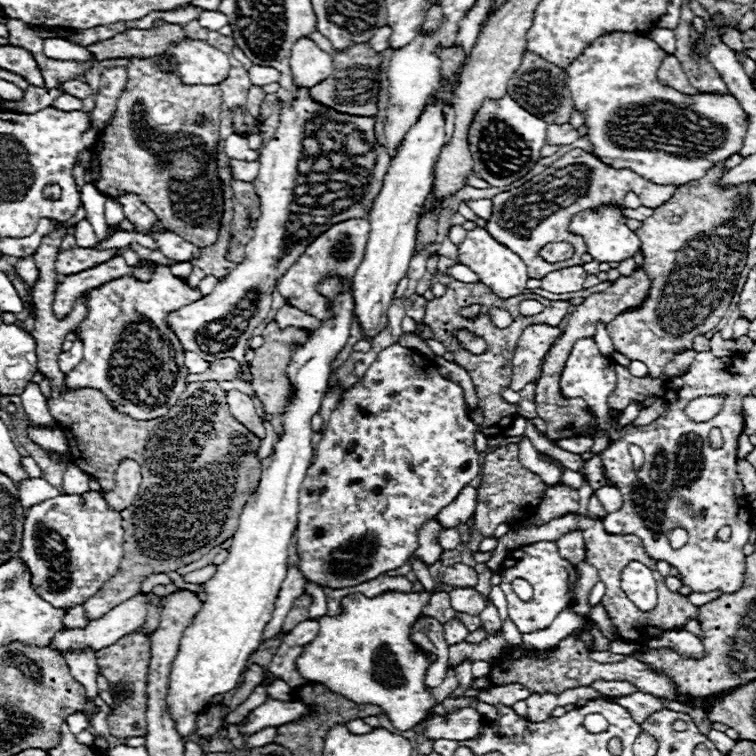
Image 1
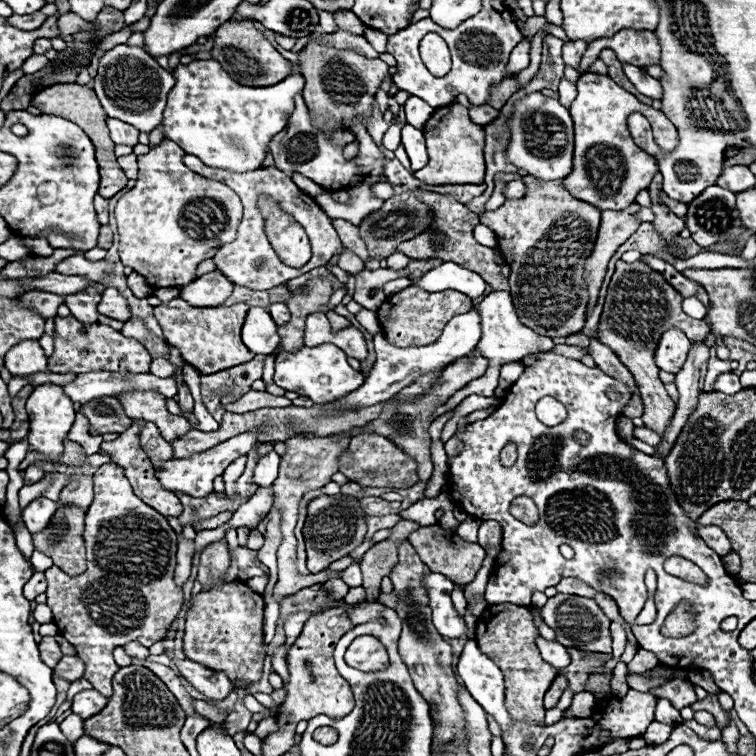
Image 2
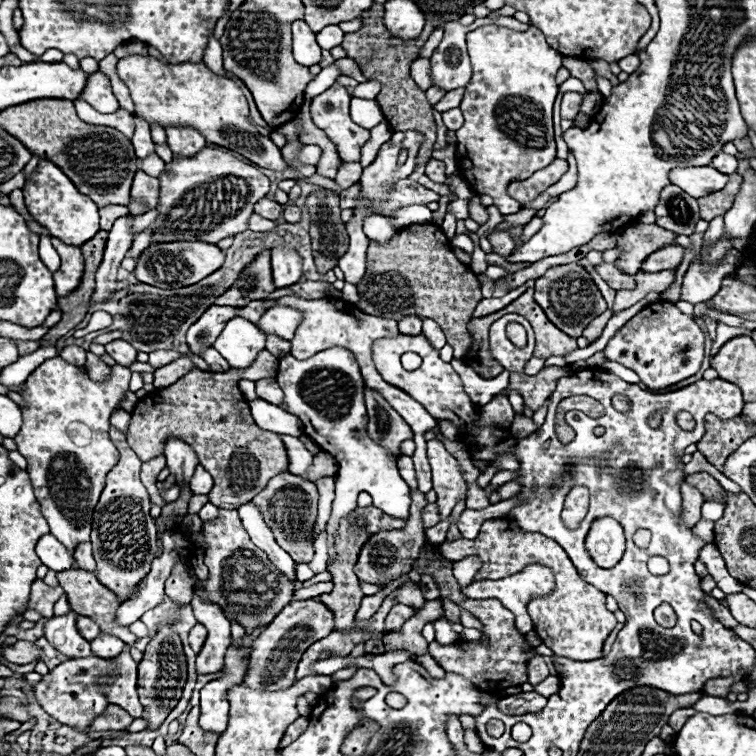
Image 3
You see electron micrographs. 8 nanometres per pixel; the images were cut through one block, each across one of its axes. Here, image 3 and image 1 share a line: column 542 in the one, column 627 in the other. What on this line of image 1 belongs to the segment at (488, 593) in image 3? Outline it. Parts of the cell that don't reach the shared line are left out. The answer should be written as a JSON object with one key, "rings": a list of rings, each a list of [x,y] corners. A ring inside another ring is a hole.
{"rings":[[[630,562],[622,571],[621,588],[640,610],[652,610],[656,606],[656,584],[646,566]]]}

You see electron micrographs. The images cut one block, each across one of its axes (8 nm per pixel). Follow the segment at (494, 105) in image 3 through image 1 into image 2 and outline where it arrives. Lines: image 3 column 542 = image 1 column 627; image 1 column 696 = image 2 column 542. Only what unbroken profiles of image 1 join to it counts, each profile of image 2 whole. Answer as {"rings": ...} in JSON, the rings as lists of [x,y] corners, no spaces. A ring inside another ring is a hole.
{"rings":[[[540,92],[528,94],[514,104],[514,116],[510,120],[510,144],[506,156],[512,164],[526,170],[530,176],[542,180],[562,180],[572,172],[574,154],[574,126],[568,108],[558,100],[546,98]]]}

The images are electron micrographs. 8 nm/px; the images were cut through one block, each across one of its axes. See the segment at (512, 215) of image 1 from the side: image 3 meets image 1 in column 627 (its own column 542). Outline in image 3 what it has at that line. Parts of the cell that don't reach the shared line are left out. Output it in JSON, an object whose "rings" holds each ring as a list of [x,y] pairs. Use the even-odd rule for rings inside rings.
{"rings":[[[556,158],[550,166],[534,172],[530,178],[512,182],[512,184],[508,186],[508,194],[510,194],[514,200],[518,200],[518,202],[522,204],[522,208],[526,208],[526,206],[530,206],[548,186],[556,184],[566,170],[568,170],[568,162]]]}

